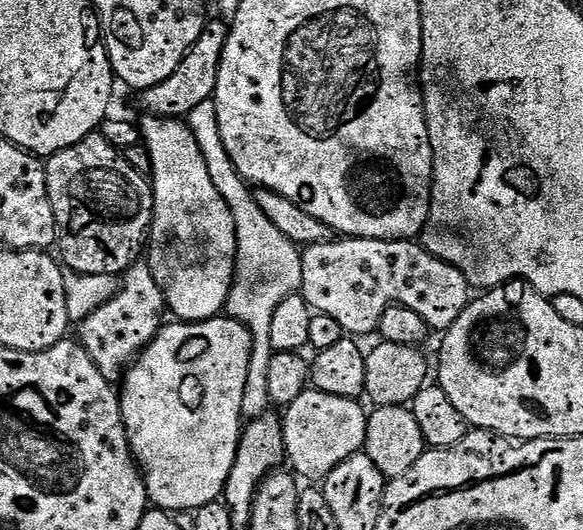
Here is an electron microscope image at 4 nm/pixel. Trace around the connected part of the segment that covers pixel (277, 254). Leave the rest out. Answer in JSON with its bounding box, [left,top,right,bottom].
[188,100,302,420]

